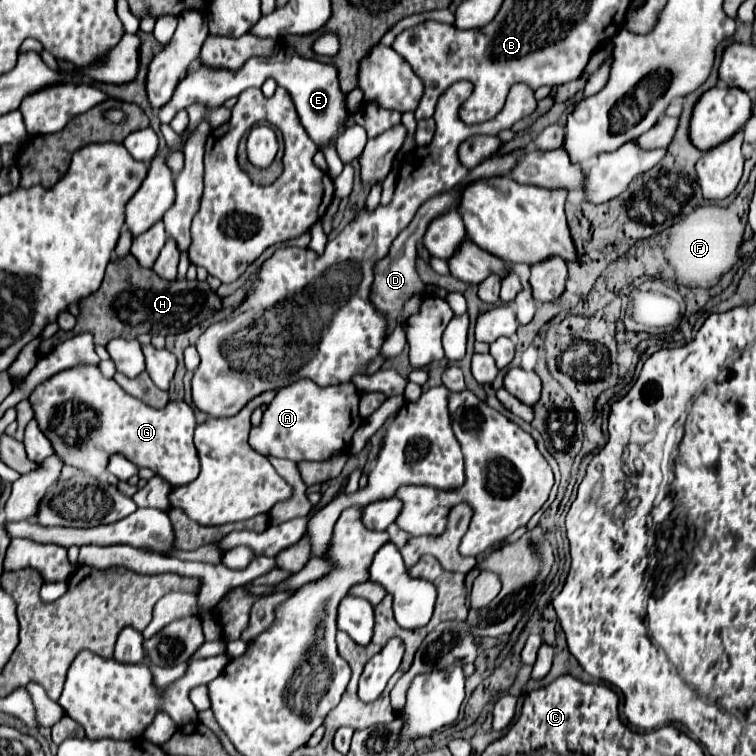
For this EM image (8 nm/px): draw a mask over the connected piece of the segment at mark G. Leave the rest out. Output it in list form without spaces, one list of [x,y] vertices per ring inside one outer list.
[[[77,366],[41,382],[29,396],[35,420],[65,466],[99,478],[113,454],[123,454],[139,468],[149,468],[173,488],[193,482],[199,458],[193,444],[195,414],[185,402],[169,402],[157,410],[129,396],[115,380],[103,378],[97,366]]]

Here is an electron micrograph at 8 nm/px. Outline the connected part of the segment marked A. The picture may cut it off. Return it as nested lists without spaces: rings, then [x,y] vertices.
[[[301,380],[279,390],[263,412],[261,426],[253,426],[249,444],[263,456],[277,456],[293,462],[325,462],[339,456],[343,448],[351,446],[351,438],[363,422],[357,408],[359,390],[353,382],[321,388],[315,382]]]

